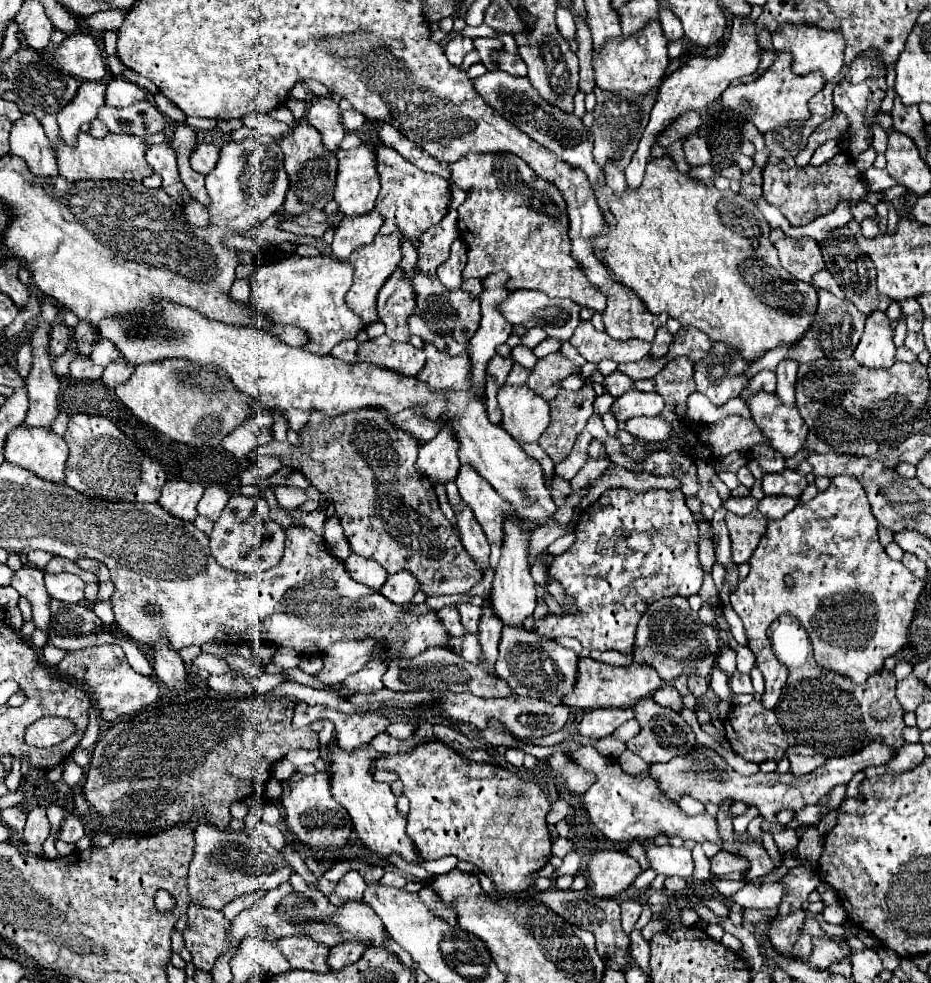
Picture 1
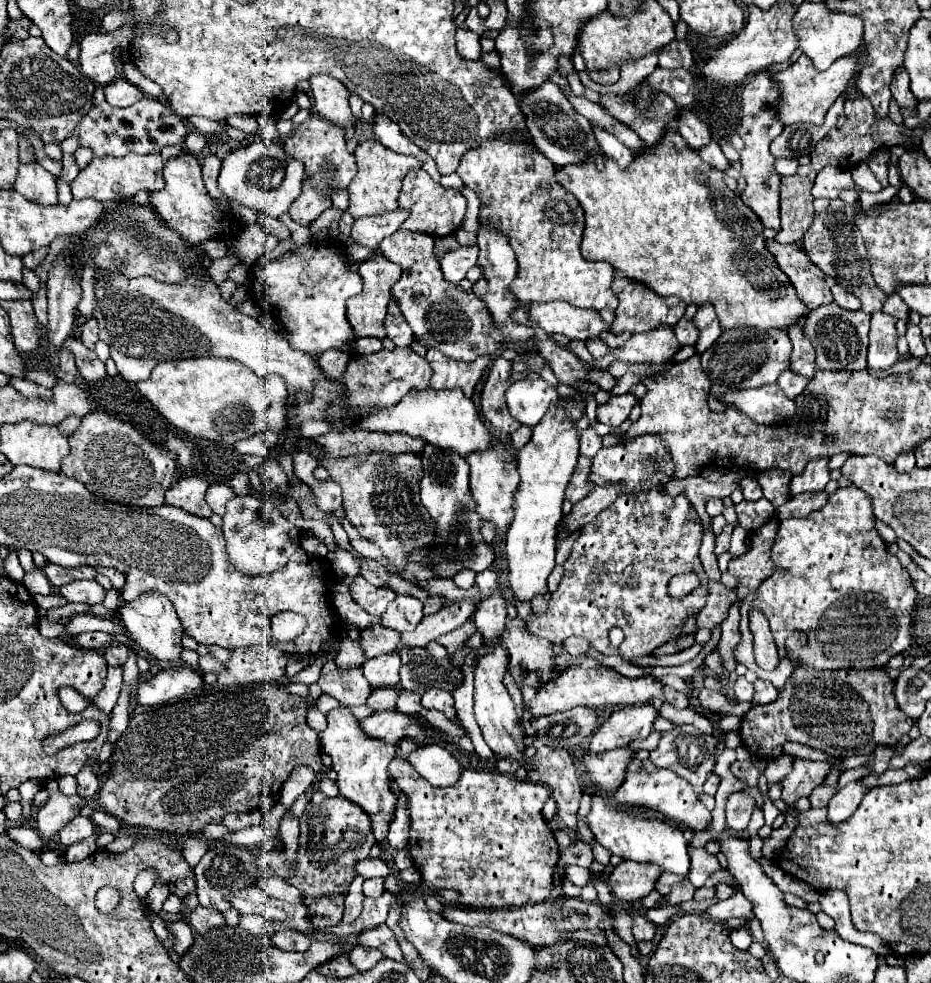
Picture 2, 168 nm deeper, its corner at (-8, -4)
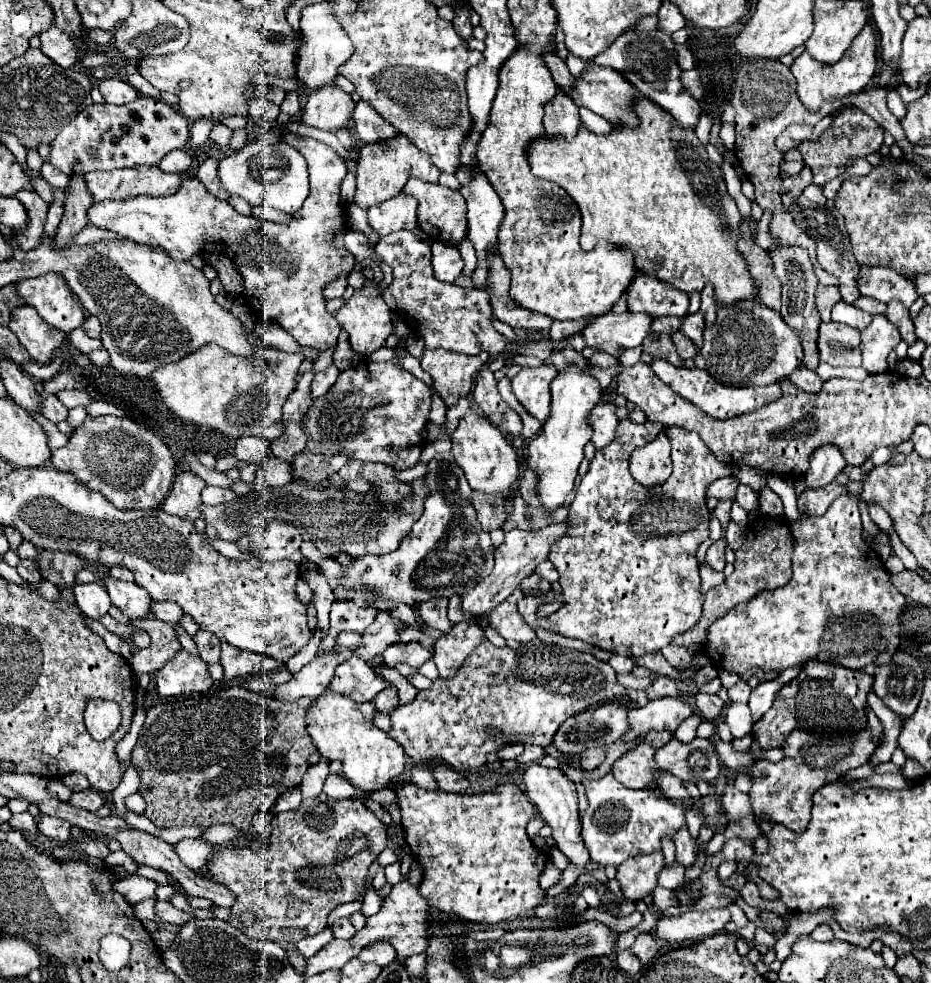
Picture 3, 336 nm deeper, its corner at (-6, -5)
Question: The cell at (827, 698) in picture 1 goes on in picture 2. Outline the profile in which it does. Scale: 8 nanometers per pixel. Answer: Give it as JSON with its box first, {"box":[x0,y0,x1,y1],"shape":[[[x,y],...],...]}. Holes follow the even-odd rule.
{"box":[743,633,913,759],"shape":[[[793,633],[787,641],[787,653],[797,663],[785,689],[775,703],[753,705],[743,723],[743,747],[761,759],[775,759],[783,755],[787,741],[809,743],[831,757],[871,755],[879,745],[893,747],[909,729],[913,719],[897,709],[893,697],[895,681],[883,669],[837,669],[819,671],[813,667],[813,649],[809,649],[805,633]]]}

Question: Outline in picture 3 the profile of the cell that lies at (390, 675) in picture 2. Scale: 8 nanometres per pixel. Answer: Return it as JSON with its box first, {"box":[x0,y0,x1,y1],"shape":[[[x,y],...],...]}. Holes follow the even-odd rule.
{"box":[385,640,433,668],"shape":[[[413,640],[409,644],[393,644],[385,652],[385,662],[389,668],[397,666],[399,662],[407,662],[409,666],[421,666],[427,660],[433,658],[433,648],[425,648],[419,644],[419,640]]]}

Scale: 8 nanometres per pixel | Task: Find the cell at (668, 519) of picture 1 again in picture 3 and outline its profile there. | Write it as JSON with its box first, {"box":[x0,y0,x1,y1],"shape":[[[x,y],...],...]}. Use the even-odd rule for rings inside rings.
{"box":[529,420,733,658],"shape":[[[621,420],[619,430],[615,432],[615,440],[597,450],[595,458],[590,461],[589,472],[583,476],[573,500],[583,504],[571,504],[581,508],[577,508],[579,512],[569,512],[567,534],[563,534],[563,538],[555,542],[549,552],[549,560],[559,572],[559,584],[563,588],[565,604],[551,618],[533,616],[529,624],[533,628],[541,626],[547,630],[555,630],[561,636],[577,638],[601,650],[629,658],[659,652],[673,640],[673,636],[687,632],[699,622],[703,606],[695,552],[701,542],[709,538],[711,512],[707,508],[705,492],[711,482],[732,472],[733,466],[719,462],[695,432],[687,432],[683,428],[667,428],[655,422],[633,424],[631,420]],[[661,432],[665,432],[671,442],[673,474],[659,486],[643,488],[631,478],[629,472],[624,474],[624,470],[629,470],[631,452],[653,442]],[[624,478],[629,480],[625,488]]]}

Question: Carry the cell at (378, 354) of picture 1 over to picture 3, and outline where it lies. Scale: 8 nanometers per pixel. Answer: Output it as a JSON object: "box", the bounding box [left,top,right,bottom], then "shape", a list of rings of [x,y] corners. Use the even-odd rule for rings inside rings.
{"box":[301,362,431,470],"shape":[[[363,362],[339,374],[337,382],[323,396],[313,400],[301,426],[307,436],[307,450],[315,454],[343,454],[363,462],[383,462],[395,470],[419,462],[423,430],[429,420],[431,390],[411,372],[391,362]]]}

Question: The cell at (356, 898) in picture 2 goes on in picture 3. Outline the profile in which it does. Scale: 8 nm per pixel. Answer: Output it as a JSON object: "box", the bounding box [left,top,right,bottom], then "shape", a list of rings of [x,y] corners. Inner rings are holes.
{"box":[333,918,355,940],"shape":[[[343,918],[343,920],[339,920],[339,922],[333,926],[333,936],[335,936],[335,938],[343,938],[343,940],[353,938],[353,936],[355,936],[355,928],[351,926],[351,922],[349,922],[347,918]]]}

